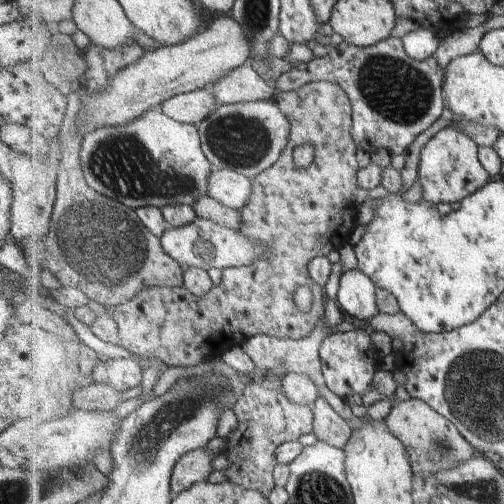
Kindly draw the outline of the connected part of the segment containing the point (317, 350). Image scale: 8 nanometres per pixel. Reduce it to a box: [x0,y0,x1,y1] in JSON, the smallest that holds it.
[242,314,353,421]

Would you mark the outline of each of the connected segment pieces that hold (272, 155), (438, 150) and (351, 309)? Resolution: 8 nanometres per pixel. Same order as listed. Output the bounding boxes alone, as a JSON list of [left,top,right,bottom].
[[196,99,292,180],[418,124,491,205],[336,268,379,321]]

